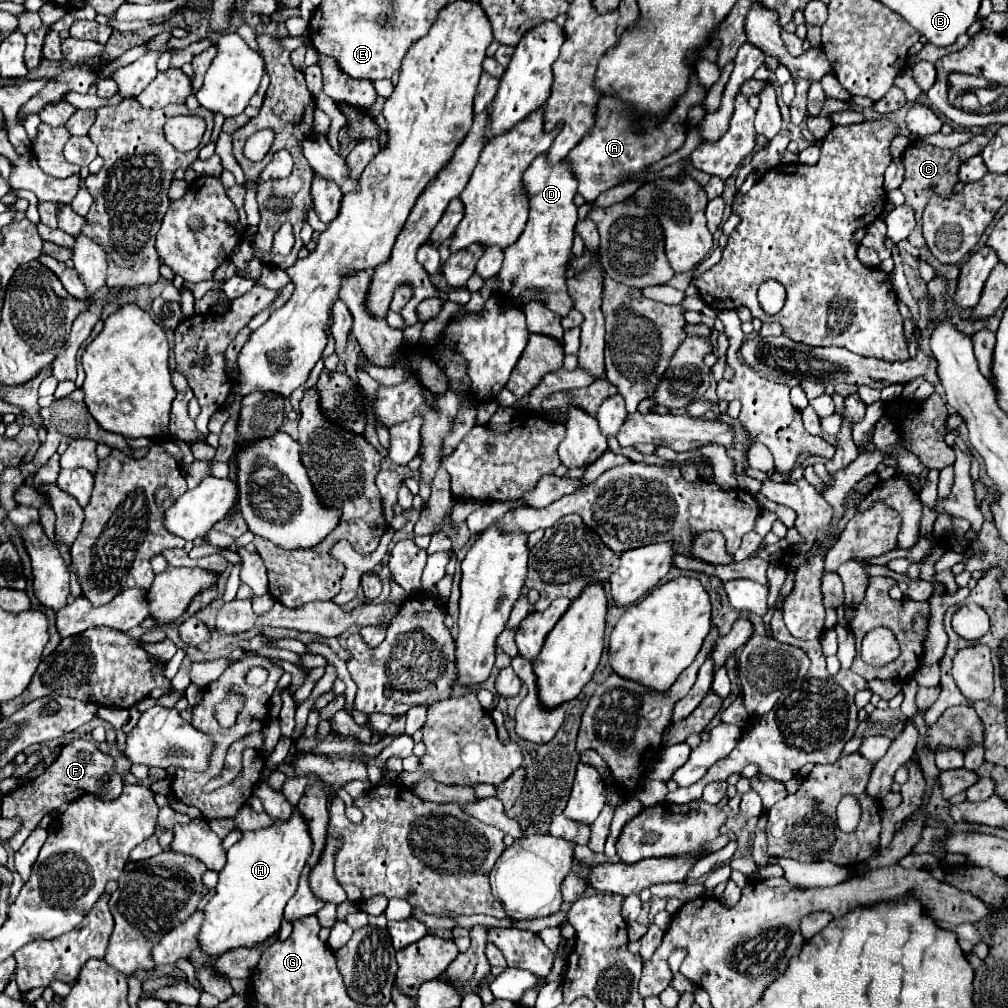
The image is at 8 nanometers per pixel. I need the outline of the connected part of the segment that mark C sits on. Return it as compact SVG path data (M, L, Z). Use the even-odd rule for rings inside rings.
M975 136L971 142L955 148L955 150L941 150L937 146L931 146L931 144L923 144L923 142L915 142L911 144L905 152L903 152L903 158L905 158L905 182L901 186L901 192L905 194L907 198L907 204L914 210L915 218L917 218L917 226L915 230L909 234L909 242L911 246L915 248L923 248L925 246L925 238L921 234L921 214L923 214L923 208L927 204L927 200L931 196L943 196L943 198L951 197L951 188L957 184L957 168L971 156L979 154L983 150L983 146L989 142L987 136Z

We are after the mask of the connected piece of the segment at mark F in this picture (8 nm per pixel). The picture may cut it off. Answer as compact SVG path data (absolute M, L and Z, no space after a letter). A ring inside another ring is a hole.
M75 740L67 746L61 748L61 754L57 756L57 760L47 768L45 774L41 774L37 780L29 782L25 786L25 790L15 790L13 794L5 794L3 800L1 800L1 812L3 812L3 818L13 818L13 816L19 816L23 818L23 828L9 840L9 846L13 850L19 850L21 844L23 844L23 838L27 838L31 834L31 830L37 828L39 820L57 810L61 804L69 804L73 802L75 798L83 796L83 794L95 794L99 798L107 798L107 800L115 799L115 796L119 794L119 790L123 790L123 778L117 774L117 770L113 768L113 758L99 752L95 748L93 742L89 740ZM103 774L109 774L111 780L101 788L101 776Z

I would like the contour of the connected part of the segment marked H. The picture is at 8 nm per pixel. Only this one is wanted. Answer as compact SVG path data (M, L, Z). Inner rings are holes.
M299 812L291 820L275 820L271 828L243 832L243 838L227 850L227 864L219 872L215 896L203 908L203 924L197 934L199 950L219 958L235 948L253 948L275 934L287 900L295 894L299 874L311 854L311 836Z

